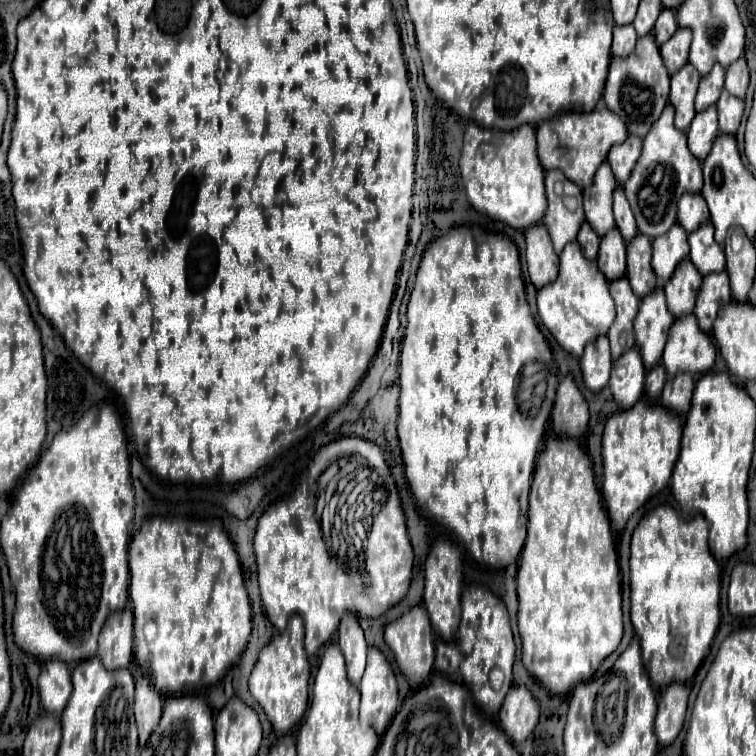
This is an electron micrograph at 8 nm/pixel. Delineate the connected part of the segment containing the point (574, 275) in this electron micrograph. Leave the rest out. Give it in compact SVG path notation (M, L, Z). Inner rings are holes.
M578 242L566 244L560 254L558 278L538 290L538 314L558 344L580 358L588 342L606 334L614 320L614 300L608 292L608 278L600 272L596 260L588 260Z

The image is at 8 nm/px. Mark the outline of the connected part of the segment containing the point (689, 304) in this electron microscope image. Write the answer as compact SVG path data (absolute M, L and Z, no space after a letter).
M686 258L678 264L672 278L664 284L666 304L668 304L668 310L674 314L674 318L684 316L684 312L692 312L700 280L702 280L700 272Z

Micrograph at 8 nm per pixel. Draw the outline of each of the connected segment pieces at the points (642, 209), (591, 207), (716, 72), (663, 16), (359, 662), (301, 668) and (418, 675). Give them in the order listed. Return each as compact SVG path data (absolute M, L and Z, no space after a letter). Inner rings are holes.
M668 102L662 116L652 124L644 136L642 154L624 184L626 198L634 212L638 230L648 238L662 236L676 222L676 204L682 192L700 192L702 190L702 162L688 150L686 132L674 126L674 106Z
M602 162L594 174L592 184L582 188L586 220L588 224L592 224L592 228L596 228L598 236L604 236L604 232L614 228L614 216L612 216L614 186L616 186L616 178L612 176L610 164Z
M716 62L714 68L710 70L710 74L706 74L700 80L698 94L696 94L696 110L704 110L704 108L716 104L722 88L724 88L724 76L726 76L724 66L720 62Z
M664 8L656 20L656 28L654 28L654 34L656 34L656 42L658 44L664 44L664 40L668 40L668 36L672 36L672 32L676 32L676 16L672 10Z
M346 612L342 616L338 626L338 636L340 636L340 650L346 656L348 678L354 686L358 686L366 666L366 638L354 612Z
M294 614L288 620L286 630L274 634L272 640L260 648L250 676L250 692L266 712L278 736L288 734L304 716L308 706L308 680L310 664L304 650L304 622L298 614Z
M422 604L410 606L398 620L390 622L384 630L384 640L396 656L400 670L410 678L410 682L424 682L434 664L434 632L430 624L430 616Z

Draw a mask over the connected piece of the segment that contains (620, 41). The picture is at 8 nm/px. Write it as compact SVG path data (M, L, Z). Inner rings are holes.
M632 24L626 26L614 26L614 40L612 40L612 54L614 56L628 56L636 44L636 30Z

